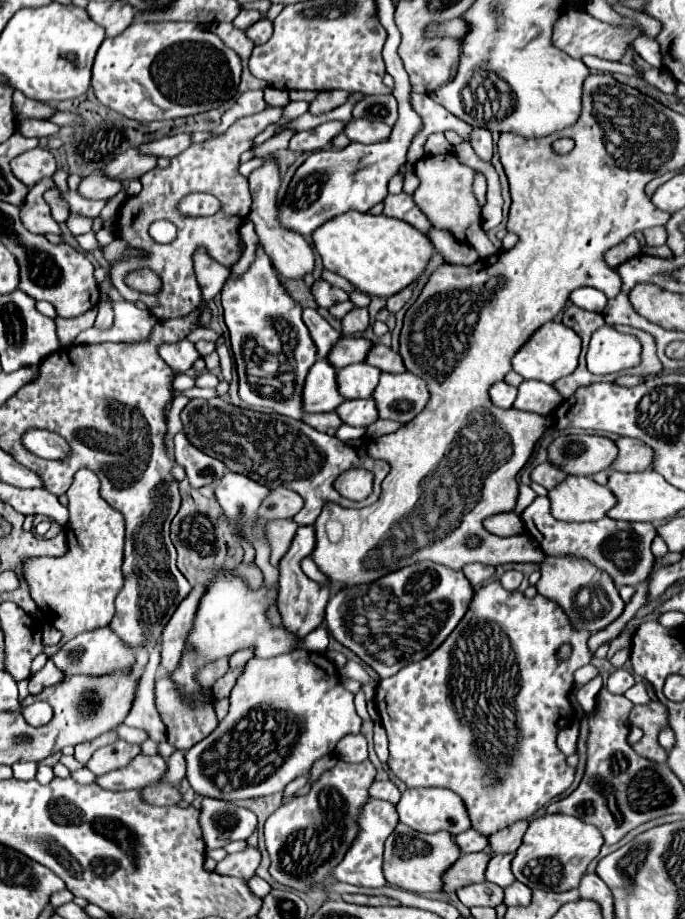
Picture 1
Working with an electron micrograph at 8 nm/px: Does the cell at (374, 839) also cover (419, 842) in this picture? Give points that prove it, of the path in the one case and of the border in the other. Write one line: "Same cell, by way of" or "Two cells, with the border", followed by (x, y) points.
Two cells, with the border (389, 886), (383, 872), (385, 842), (394, 832), (399, 822)

